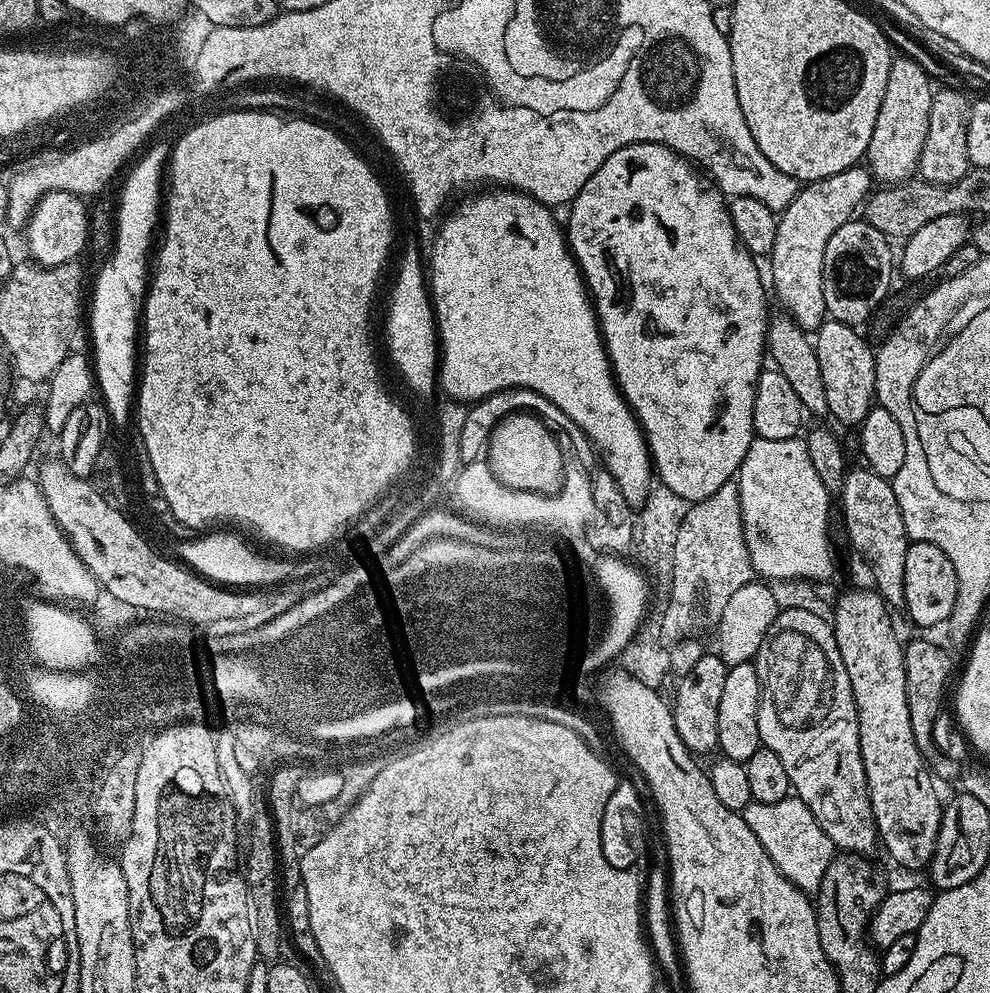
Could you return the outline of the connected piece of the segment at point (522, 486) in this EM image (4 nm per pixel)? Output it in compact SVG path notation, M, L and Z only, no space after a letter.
M517 414L503 420L488 439L486 461L498 482L516 491L537 492L542 496L550 496L559 492L564 485L566 457L561 451L558 440L553 438L552 431L544 425L542 419L534 416Z

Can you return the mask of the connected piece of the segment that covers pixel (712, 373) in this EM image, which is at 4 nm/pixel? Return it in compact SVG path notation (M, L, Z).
M631 144L610 154L610 158L606 158L606 162L594 170L590 182L582 186L567 212L568 247L584 275L584 283L588 285L592 306L596 309L596 320L600 323L600 333L604 336L604 348L612 363L612 375L616 378L616 385L620 388L624 401L632 407L632 413L636 415L644 432L644 439L648 441L648 455L652 458L659 483L668 486L674 494L687 502L710 498L720 486L739 473L740 463L746 458L746 450L750 450L754 439L752 415L756 383L762 371L760 363L766 360L765 336L770 317L770 309L764 301L764 284L756 269L757 261L736 233L729 212L729 201L707 175L697 171L693 161L685 160L661 144Z

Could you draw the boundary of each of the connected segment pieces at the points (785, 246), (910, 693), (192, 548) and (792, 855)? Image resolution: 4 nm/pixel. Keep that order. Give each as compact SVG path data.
M857 166L854 168L847 168L838 174L830 174L830 178L822 178L821 180L814 180L805 183L795 198L790 202L790 206L786 206L786 210L779 213L777 222L777 238L774 240L774 246L770 255L772 261L772 284L776 287L776 296L780 299L779 306L785 313L788 313L796 324L805 330L815 330L824 323L826 319L826 298L822 294L822 270L824 269L824 259L826 258L826 242L830 242L830 237L834 235L834 230L838 230L838 226L842 226L847 220L853 219L857 215L858 209L865 203L866 197L873 191L874 177L867 167Z
M912 640L904 644L904 665L906 666L906 702L910 706L910 726L914 730L914 738L920 745L920 753L930 765L937 777L952 776L956 772L956 764L940 752L932 731L936 728L936 711L944 704L944 692L948 688L948 675L952 672L952 660L948 652L940 644L932 640Z
M212 532L209 536L188 540L181 546L180 556L179 559L192 572L199 574L205 580L220 586L231 586L236 590L270 589L303 578L310 572L309 567L296 561L299 559L275 560L272 556L263 556L262 553L255 552L242 537L235 536L232 532Z
M789 796L776 803L752 801L744 808L741 816L771 861L790 883L809 894L819 891L822 878L836 855L836 847L833 840L822 830L808 804L795 796Z

